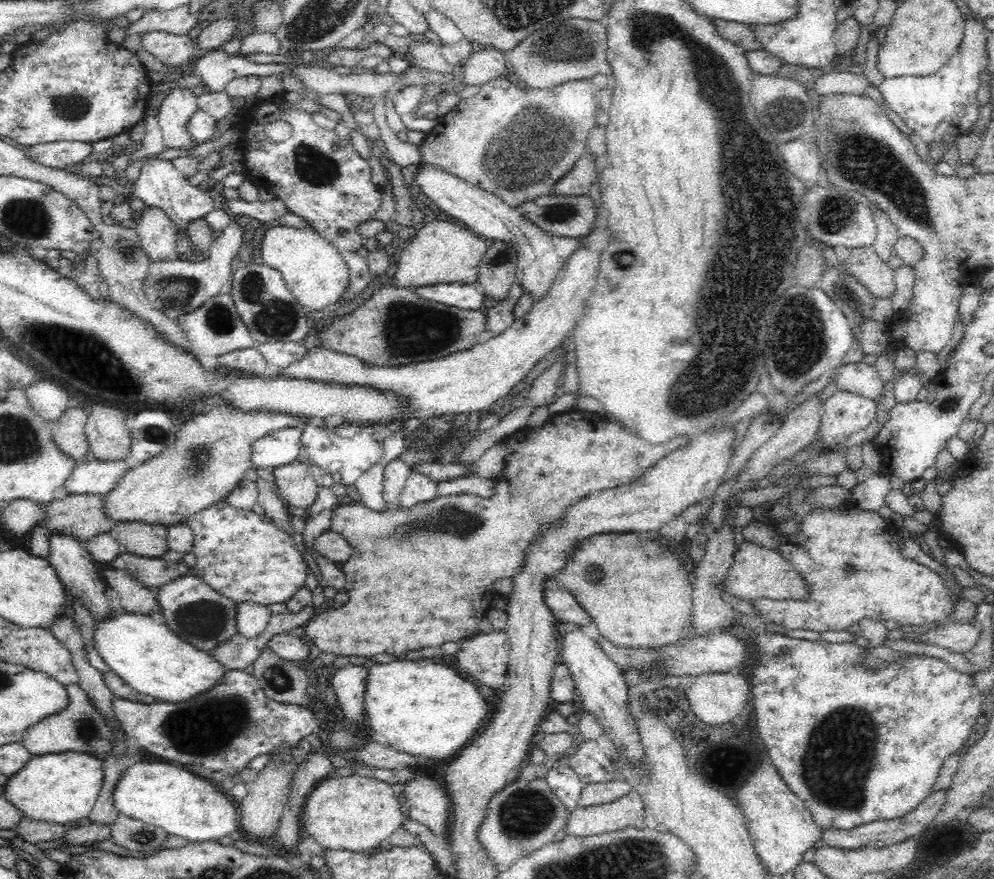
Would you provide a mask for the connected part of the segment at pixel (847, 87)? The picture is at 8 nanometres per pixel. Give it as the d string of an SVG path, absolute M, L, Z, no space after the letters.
M826 71L826 73L814 82L813 90L819 97L830 94L854 94L858 93L864 96L867 88L872 87L868 78L860 74L850 71L844 73L834 73Z

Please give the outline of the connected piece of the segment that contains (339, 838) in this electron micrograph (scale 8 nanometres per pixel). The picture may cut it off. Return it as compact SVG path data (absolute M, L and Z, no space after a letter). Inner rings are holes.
M348 775L320 780L306 798L300 820L303 833L313 836L322 849L362 852L381 847L401 826L405 815L404 802L395 795L390 783L370 776Z

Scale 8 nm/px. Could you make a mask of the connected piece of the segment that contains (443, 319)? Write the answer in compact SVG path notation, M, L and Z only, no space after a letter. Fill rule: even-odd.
M380 288L363 306L347 317L336 319L326 332L326 349L356 356L368 366L405 366L439 360L472 348L485 336L487 316L481 309L464 310L420 298L413 288Z

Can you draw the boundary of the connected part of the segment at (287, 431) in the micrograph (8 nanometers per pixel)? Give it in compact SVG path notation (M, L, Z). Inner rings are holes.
M298 427L278 429L252 444L252 466L276 468L296 461L302 448L303 430Z

